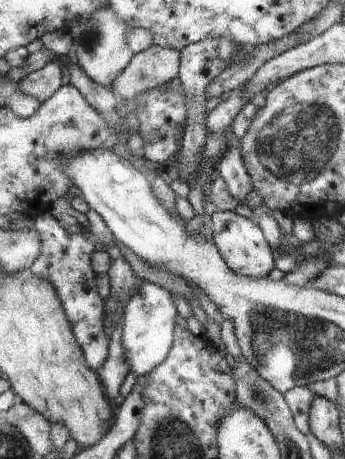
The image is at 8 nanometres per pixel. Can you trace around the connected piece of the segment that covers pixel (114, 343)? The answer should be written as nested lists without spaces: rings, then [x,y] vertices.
[[[124,317],[117,320],[115,331],[111,338],[110,358],[99,369],[102,382],[104,382],[106,390],[108,390],[108,395],[111,400],[120,394],[126,378],[132,372],[132,366],[128,362],[126,348],[124,348],[124,325]]]

